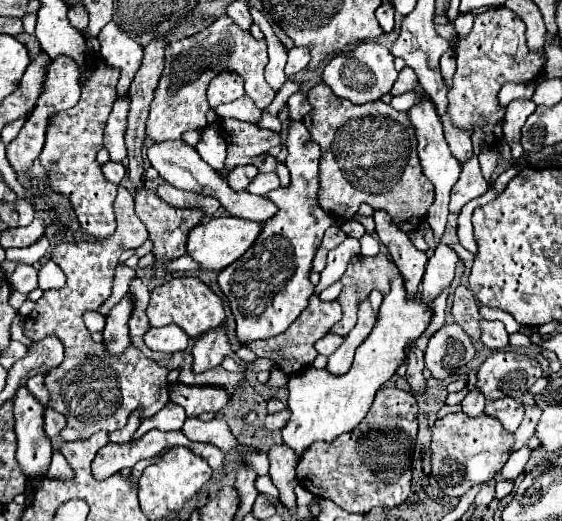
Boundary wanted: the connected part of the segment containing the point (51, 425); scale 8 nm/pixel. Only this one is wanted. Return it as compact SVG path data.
M46 408L44 420L46 420L44 430L46 430L46 436L48 436L48 438L58 436L58 434L60 434L60 430L66 426L66 418L64 418L62 414L58 414L58 412L54 412L54 410L50 410L50 408Z

